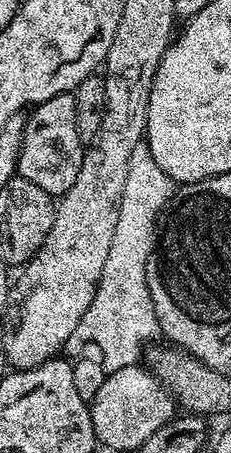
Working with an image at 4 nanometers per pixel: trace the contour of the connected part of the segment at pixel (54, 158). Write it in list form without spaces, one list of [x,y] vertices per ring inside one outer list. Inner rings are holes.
[[[74,94],[52,95],[52,99],[41,101],[29,110],[22,132],[17,176],[28,179],[28,183],[36,183],[36,187],[48,191],[51,197],[61,198],[68,187],[76,183],[76,175],[80,175],[83,152],[80,131],[76,131]]]

